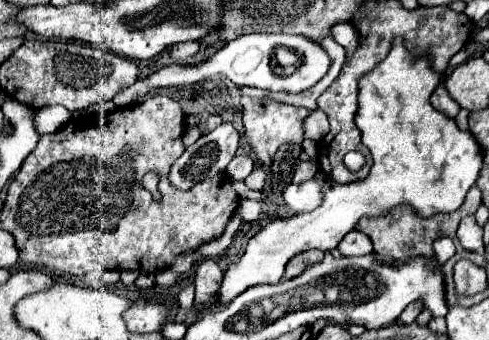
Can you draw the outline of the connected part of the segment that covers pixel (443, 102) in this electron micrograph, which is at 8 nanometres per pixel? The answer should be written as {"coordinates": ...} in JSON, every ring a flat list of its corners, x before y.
{"coordinates":[[443,85,437,87,437,91,435,91,433,97,431,97,431,103,433,103,433,107,435,107,437,111,441,111,443,115,447,115,447,117,451,117,451,119,455,119,457,113,459,113,459,109,461,109,461,107,451,99,451,95,447,93,447,89,445,89]]}

